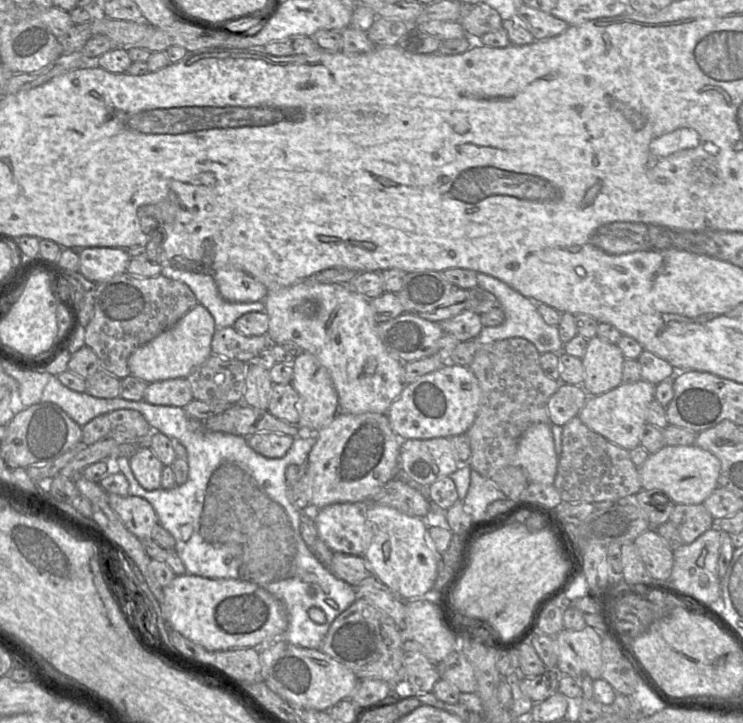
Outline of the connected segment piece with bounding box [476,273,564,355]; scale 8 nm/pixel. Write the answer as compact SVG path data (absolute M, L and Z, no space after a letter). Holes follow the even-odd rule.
M477 273L477 286L483 288L492 293L498 300L498 306L504 311L505 320L498 326L483 326L479 335L476 337L480 343L491 343L498 340L504 340L508 338L520 337L530 341L541 354L547 352L560 353L563 349L563 342L559 336L559 330L557 326L547 324L539 311L537 310L537 303L522 295L505 282L484 273ZM543 334L549 334L551 337L551 343L542 344L540 337Z

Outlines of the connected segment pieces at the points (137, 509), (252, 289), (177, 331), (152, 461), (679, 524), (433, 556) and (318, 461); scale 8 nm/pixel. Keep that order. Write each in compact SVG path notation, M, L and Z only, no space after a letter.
M108 494L108 503L124 526L138 539L151 538L153 527L158 523L152 505L138 496Z
M239 269L217 270L213 278L222 298L231 303L259 302L268 294L265 285Z
M197 303L171 328L150 342L138 347L128 358L130 375L146 383L175 378L187 378L212 354L211 342L217 330L211 313Z
M141 447L132 453L129 465L135 479L145 490L161 488L164 465L150 447Z
M675 504L669 521L677 527L684 544L694 542L715 526L715 520L703 504Z
M385 505L366 506L365 516L373 538L363 557L373 576L401 598L429 593L437 578L439 554L428 540L428 521Z
M386 413L338 414L316 434L316 442L306 461L306 474L312 481L311 513L335 503L364 503L387 482L395 479L399 471L402 440L392 430Z

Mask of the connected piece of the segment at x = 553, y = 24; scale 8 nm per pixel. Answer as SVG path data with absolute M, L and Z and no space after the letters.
M525 4L517 12L517 20L536 40L558 36L570 26L551 13L531 8Z

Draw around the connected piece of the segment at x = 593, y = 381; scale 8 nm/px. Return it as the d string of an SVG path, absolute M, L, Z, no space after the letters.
M595 336L588 340L582 358L584 381L582 387L589 396L604 394L622 383L625 357L617 344Z

